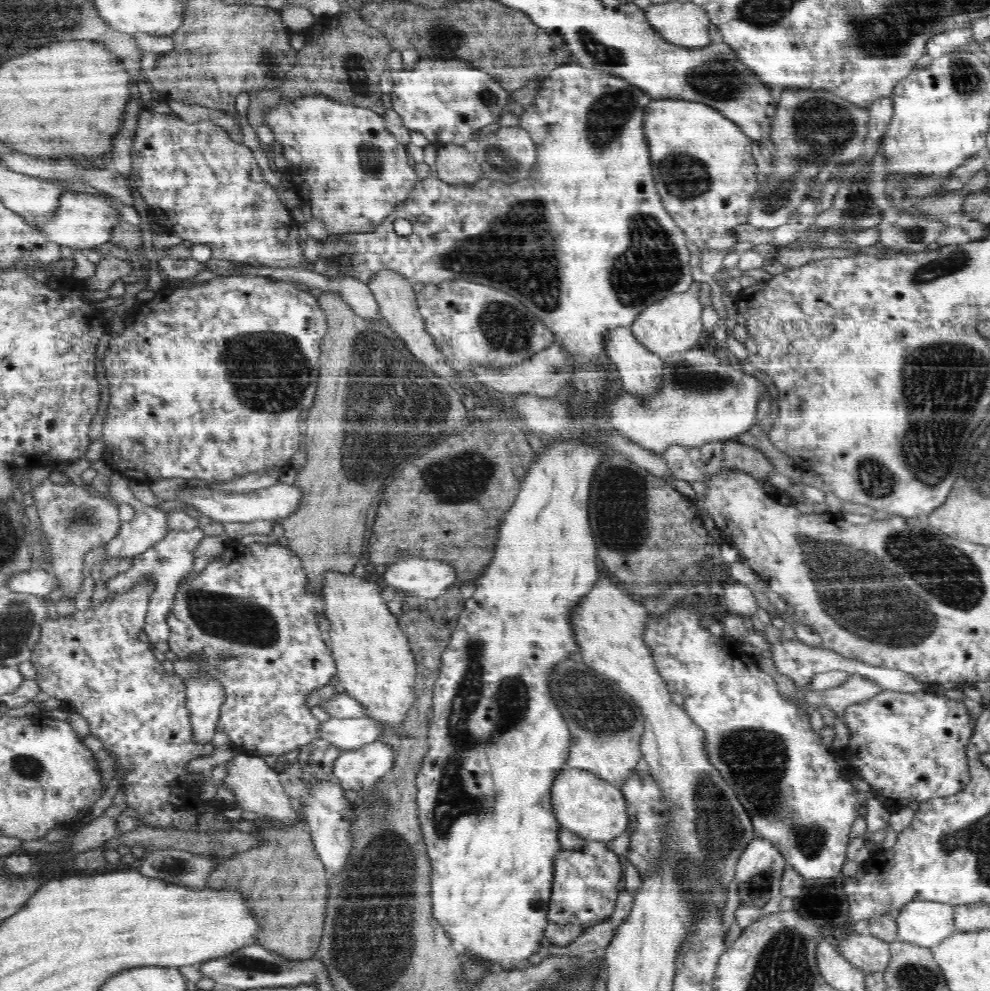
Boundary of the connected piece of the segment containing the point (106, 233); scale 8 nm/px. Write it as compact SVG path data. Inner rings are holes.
M64 191L63 195L60 197L58 208L56 209L55 215L50 222L36 223L34 225L35 230L40 231L48 242L52 242L55 245L68 246L74 251L88 251L89 249L100 246L108 242L111 237L112 227L118 222L122 221L118 211L114 209L110 204L110 201L106 199L107 197L112 198L105 193L102 195L92 195L89 193L75 193L74 191Z

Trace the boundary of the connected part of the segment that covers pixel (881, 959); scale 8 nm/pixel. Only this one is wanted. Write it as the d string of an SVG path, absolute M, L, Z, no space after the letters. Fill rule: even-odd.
M852 933L840 940L838 952L864 973L883 973L889 965L889 942L872 934Z

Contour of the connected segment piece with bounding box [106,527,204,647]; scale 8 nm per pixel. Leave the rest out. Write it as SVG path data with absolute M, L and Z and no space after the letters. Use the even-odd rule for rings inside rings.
M200 527L191 532L169 531L165 538L156 542L147 552L134 557L132 566L128 571L120 572L118 576L114 576L106 582L109 597L112 598L112 596L130 593L140 580L143 584L150 578L153 580L154 592L152 592L148 602L143 630L148 635L149 642L155 646L164 647L169 639L171 628L168 626L166 615L174 605L174 598L178 588L180 588L180 581L193 570L194 549L198 548L202 538L204 538L204 533Z

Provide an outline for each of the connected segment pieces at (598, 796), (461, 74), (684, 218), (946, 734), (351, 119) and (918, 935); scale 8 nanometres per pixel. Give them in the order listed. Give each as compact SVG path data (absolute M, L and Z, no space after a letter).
M567 764L552 782L552 805L562 827L587 840L610 844L628 828L628 811L621 789L602 780L593 772L570 768Z
M420 59L411 70L391 71L394 83L391 93L393 109L403 121L404 127L421 132L434 145L463 145L472 141L477 132L490 124L497 123L501 118L503 107L509 101L510 92L504 90L501 84L492 79L480 68L472 68L462 61L440 61Z
M681 98L651 100L646 108L644 135L650 149L655 188L665 209L685 232L688 240L704 240L726 234L728 228L748 223L752 196L758 192L757 168L752 157L752 139L742 129L716 109L700 102Z
M882 689L868 700L844 708L845 724L850 729L849 745L842 759L866 780L875 796L892 809L922 803L928 799L952 796L970 782L966 749L974 732L970 712L964 703L930 691L902 693Z
M306 95L298 100L275 104L266 112L264 125L273 134L273 142L284 148L286 160L294 168L294 174L302 179L302 184L294 184L298 194L309 202L313 216L320 218L332 235L372 232L395 210L398 203L404 202L420 181L414 167L408 164L407 148L399 143L388 131L383 116L372 110L344 104L327 96Z
M914 900L896 918L899 940L931 948L954 934L954 905Z

